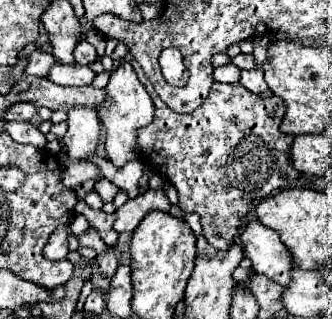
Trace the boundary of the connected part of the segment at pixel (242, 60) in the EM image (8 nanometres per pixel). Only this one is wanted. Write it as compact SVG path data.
M237 54L235 58L231 58L231 64L235 64L237 68L255 68L255 56L253 54Z

